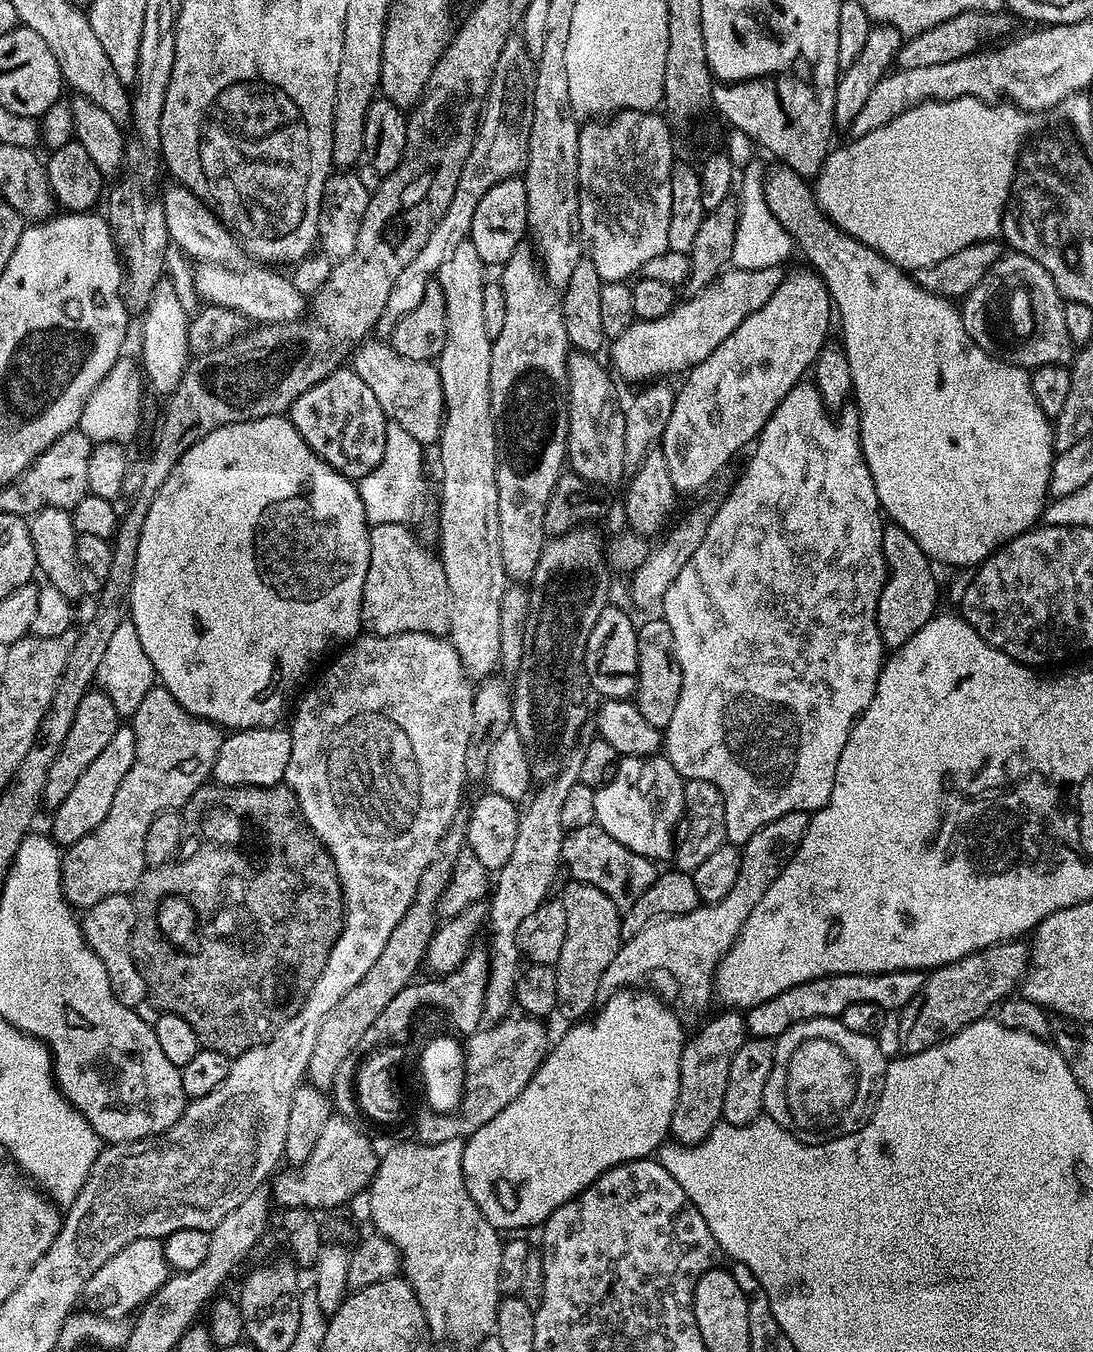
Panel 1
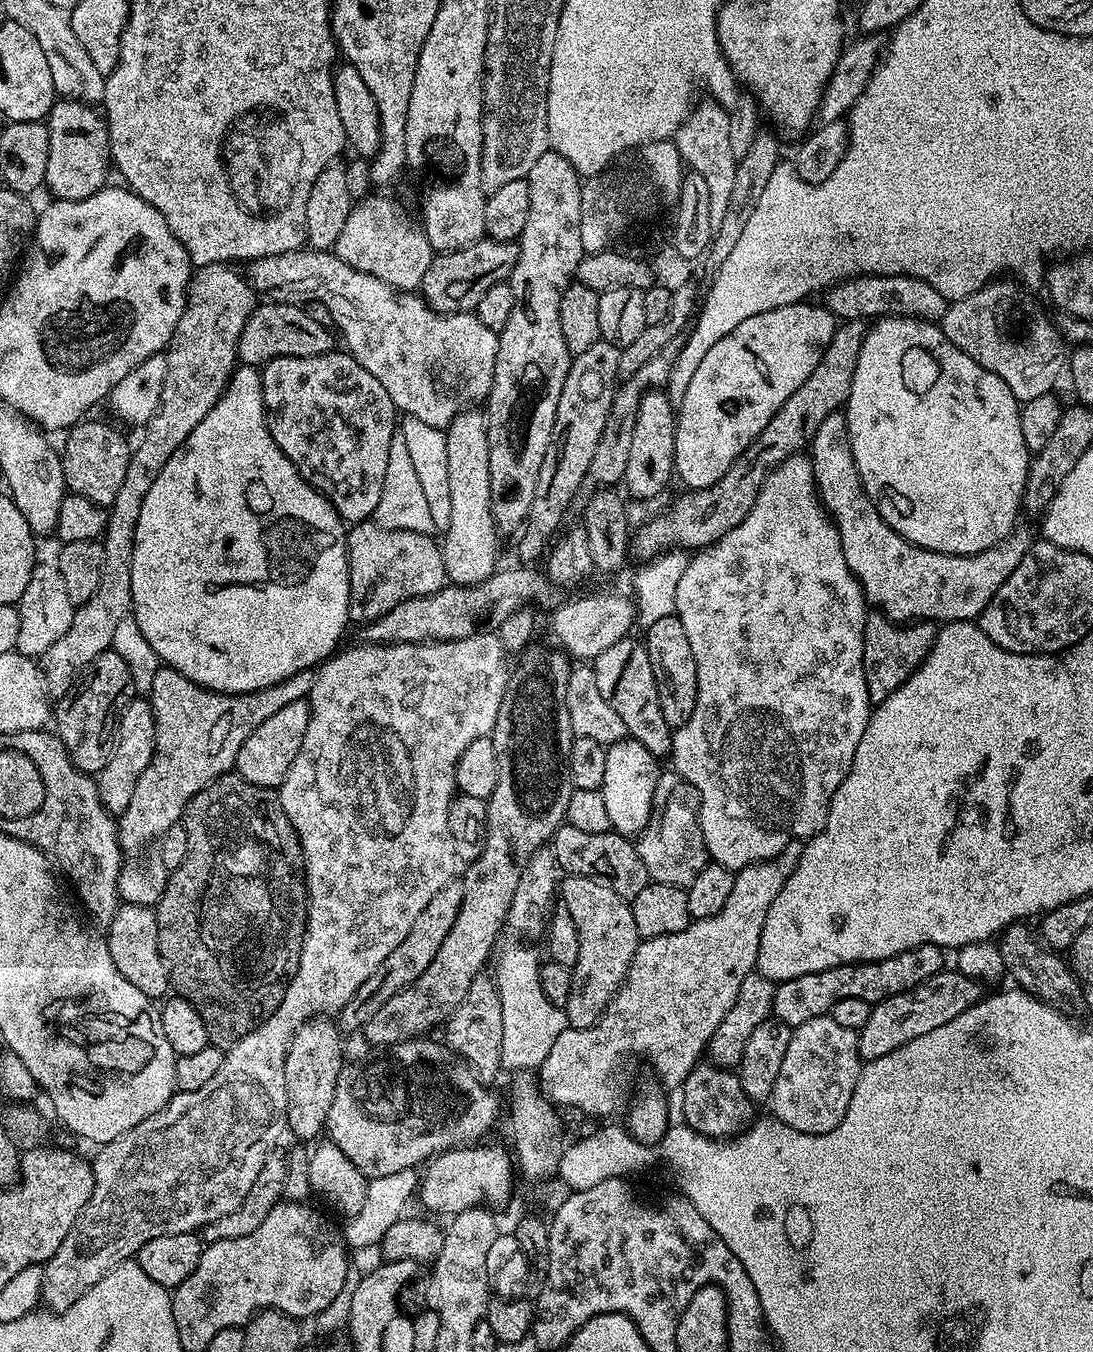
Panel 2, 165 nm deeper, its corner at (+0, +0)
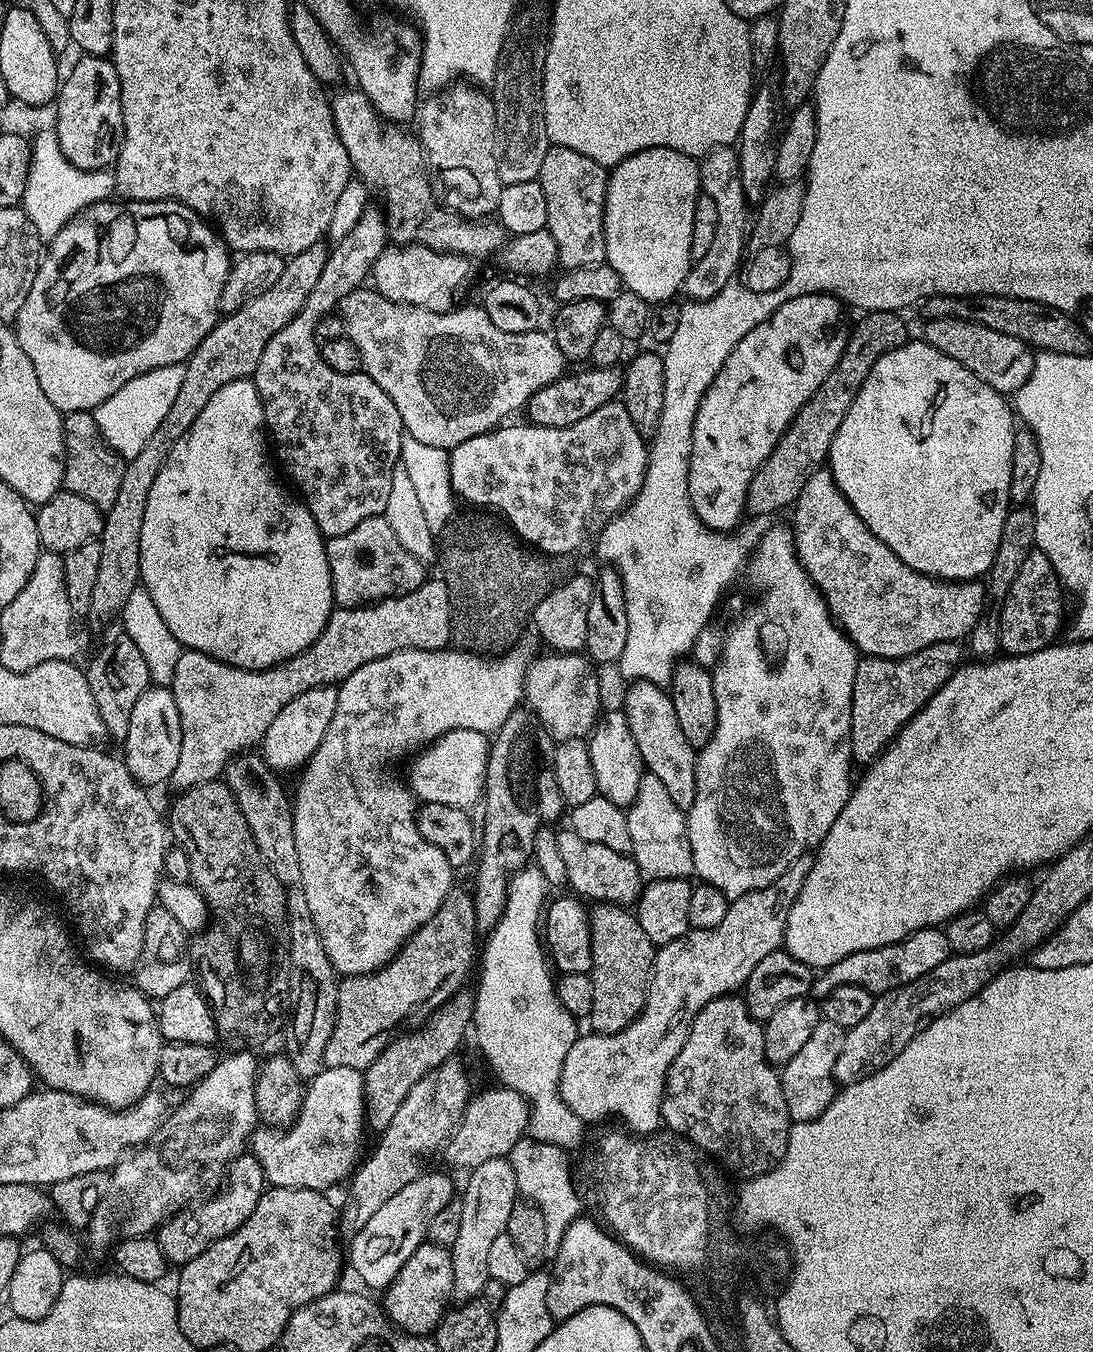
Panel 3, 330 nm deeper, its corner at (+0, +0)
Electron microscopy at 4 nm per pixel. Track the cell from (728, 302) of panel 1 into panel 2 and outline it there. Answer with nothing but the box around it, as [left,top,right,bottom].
[822,276,949,321]

